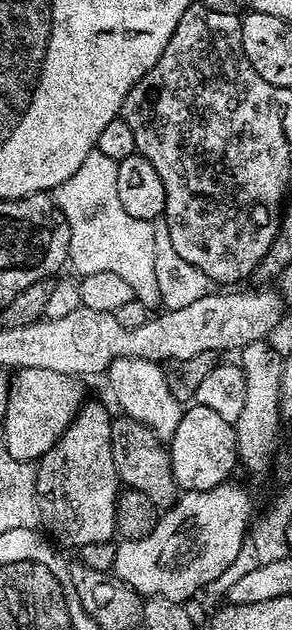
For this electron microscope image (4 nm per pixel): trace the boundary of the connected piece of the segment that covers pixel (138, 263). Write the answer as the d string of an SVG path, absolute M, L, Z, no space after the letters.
M92 151L78 165L74 177L56 187L54 202L70 225L70 267L81 276L118 273L142 305L150 309L161 306L158 276L154 274L154 229L149 220L130 217L122 209L122 201L118 201L118 162Z

